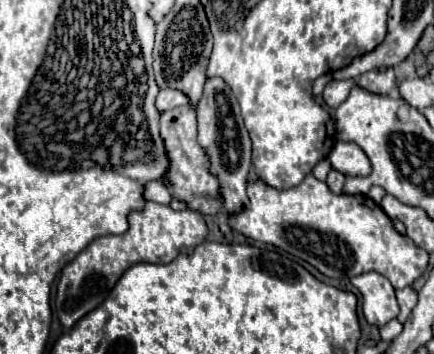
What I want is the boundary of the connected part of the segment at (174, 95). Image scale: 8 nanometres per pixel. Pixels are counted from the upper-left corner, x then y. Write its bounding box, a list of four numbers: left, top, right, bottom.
[157,90,187,112]

